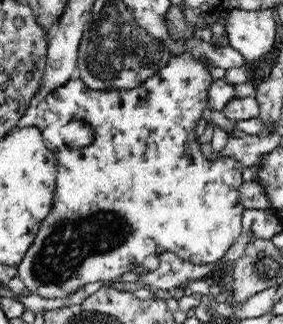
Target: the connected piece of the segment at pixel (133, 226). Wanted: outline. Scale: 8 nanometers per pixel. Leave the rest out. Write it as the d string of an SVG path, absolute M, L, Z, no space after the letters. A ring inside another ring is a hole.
M189 51L169 57L167 66L162 68L156 75L150 76L143 84L130 89L89 89L85 81L79 79L69 80L65 86L49 92L49 94L36 100L29 107L26 115L22 117L17 127L35 126L39 128L43 144L47 149L53 151L56 158L56 187L53 195L53 204L49 214L41 221L37 236L27 250L26 256L21 259L16 266L18 276L22 279L31 294L39 294L43 298L65 298L75 292L77 288L89 282L99 282L99 280L115 280L126 272L133 272L137 266L143 264L143 260L150 254L163 252L173 252L187 262L193 264L207 264L219 262L225 254L231 252L232 246L241 236L242 214L245 208L239 198L239 186L244 183L243 171L246 167L233 157L219 157L216 161L208 161L201 154L201 146L196 136L196 128L202 123L202 114L208 108L208 94L210 84L215 79L210 75L209 69L201 61L197 61ZM68 122L82 122L89 124L94 129L94 142L85 148L65 147L61 128Z

